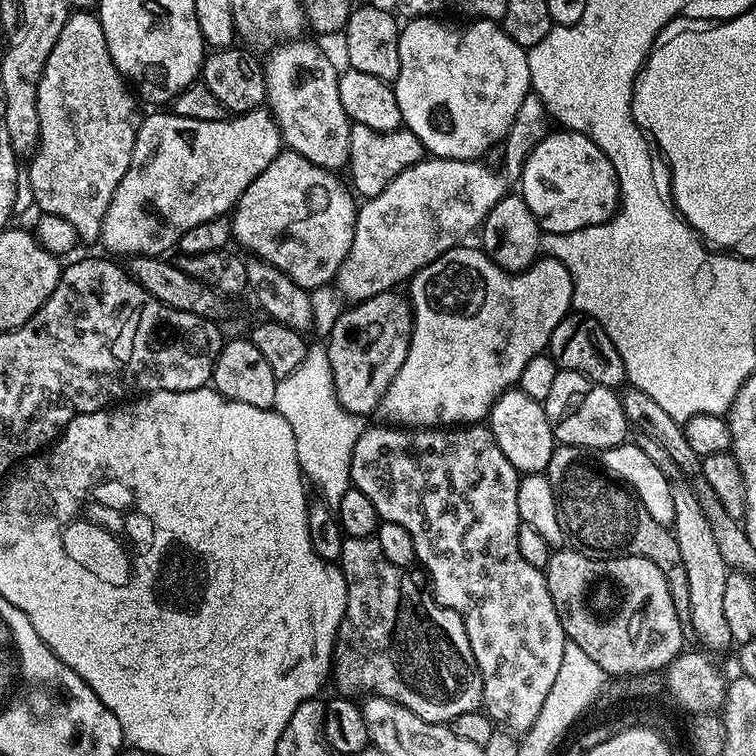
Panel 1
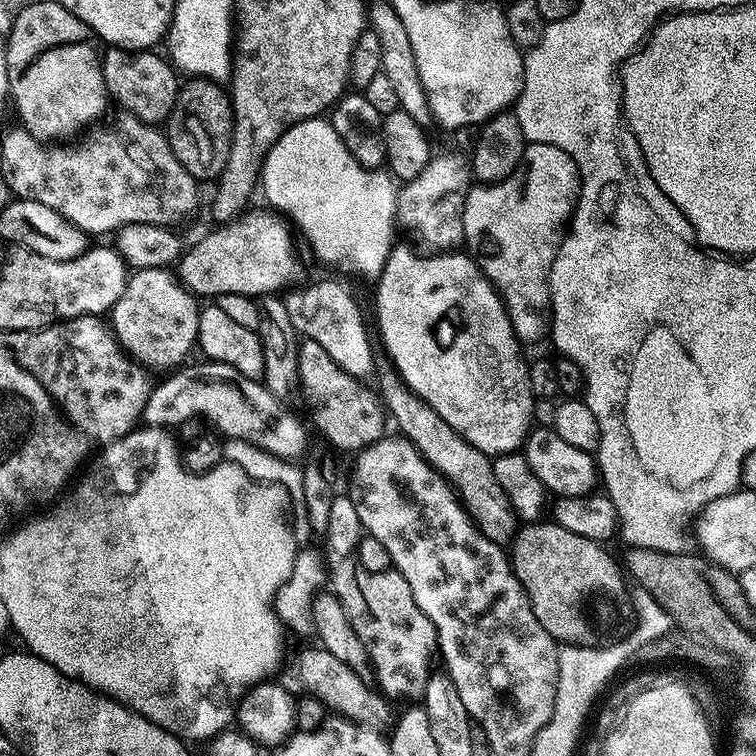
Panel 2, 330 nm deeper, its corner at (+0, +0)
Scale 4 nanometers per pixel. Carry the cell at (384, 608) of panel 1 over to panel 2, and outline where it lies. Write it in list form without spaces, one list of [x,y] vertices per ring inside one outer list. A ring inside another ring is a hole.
[[[355,555],[339,557],[335,563],[330,568],[330,590],[342,602],[354,634],[366,646],[379,691],[393,701],[419,701],[434,674],[432,655],[435,657],[438,652],[434,622],[422,614],[400,572],[371,572],[358,566]]]

